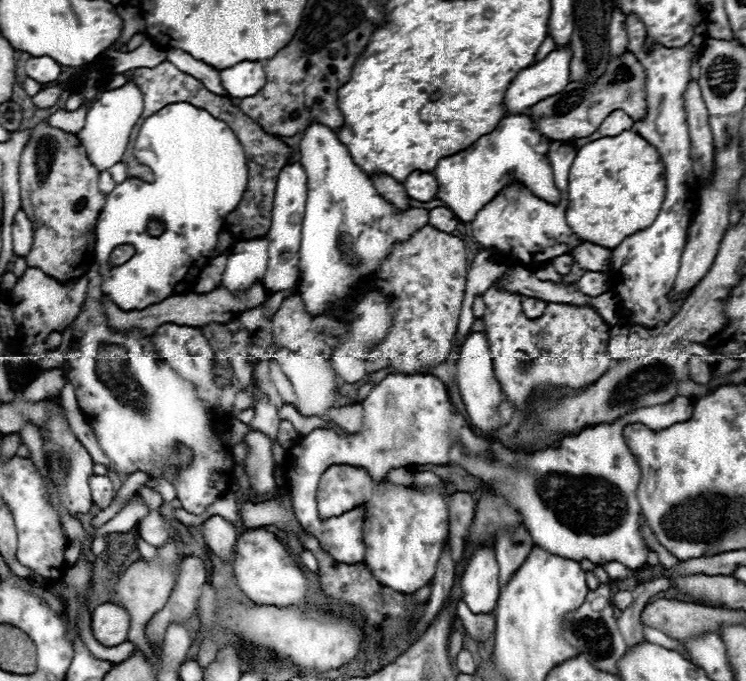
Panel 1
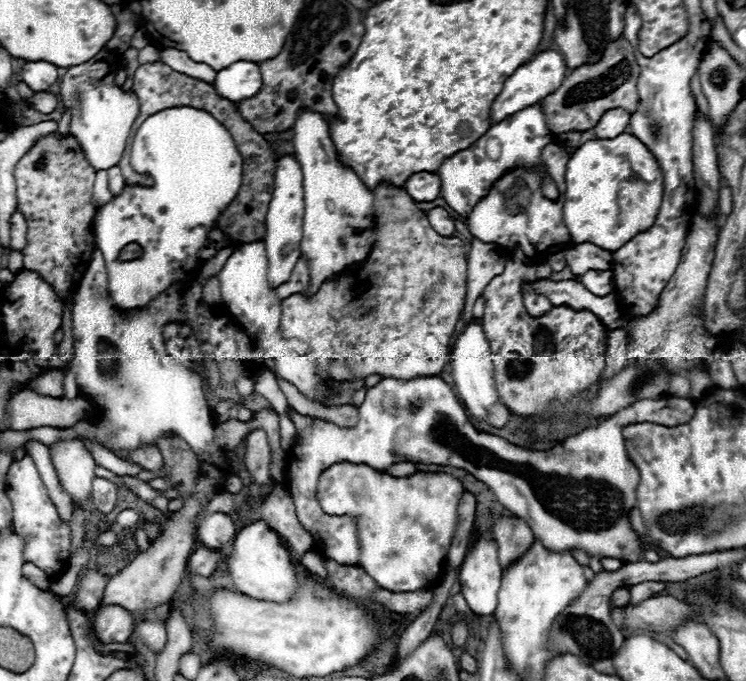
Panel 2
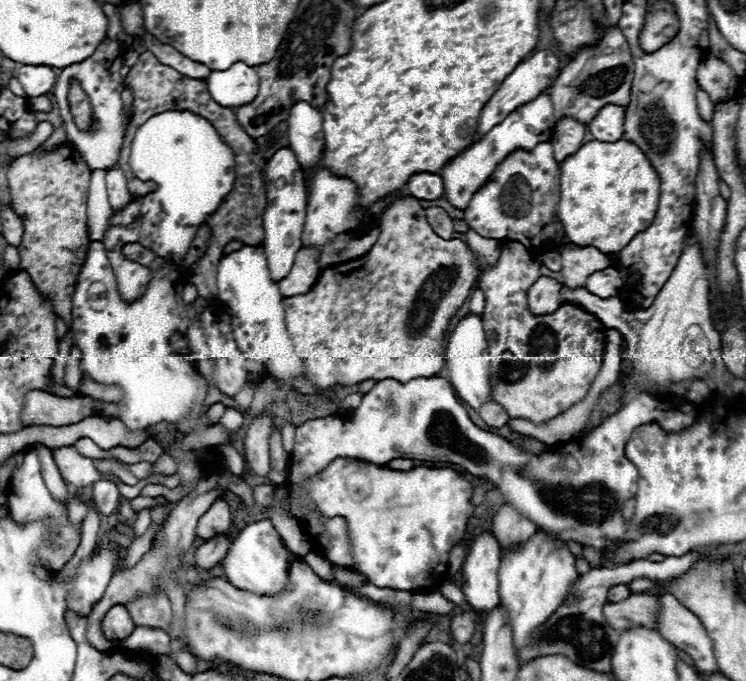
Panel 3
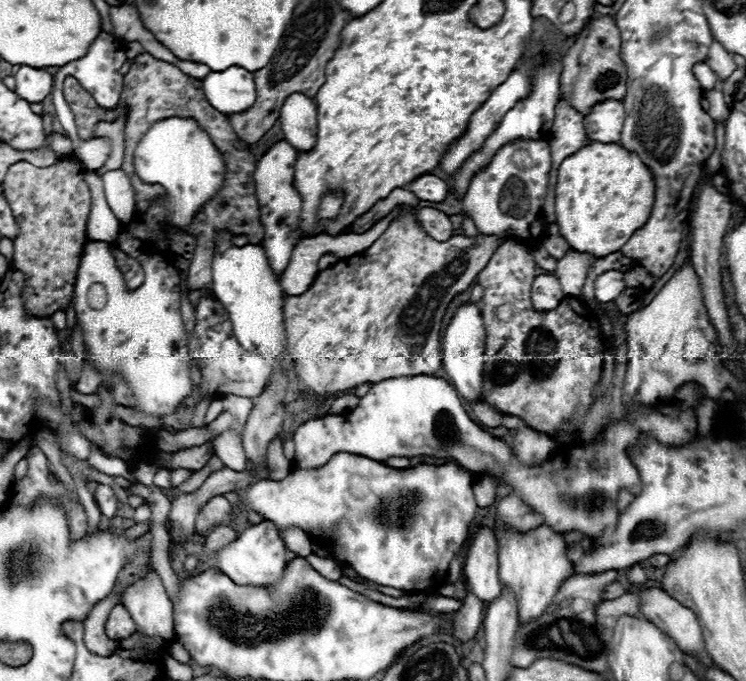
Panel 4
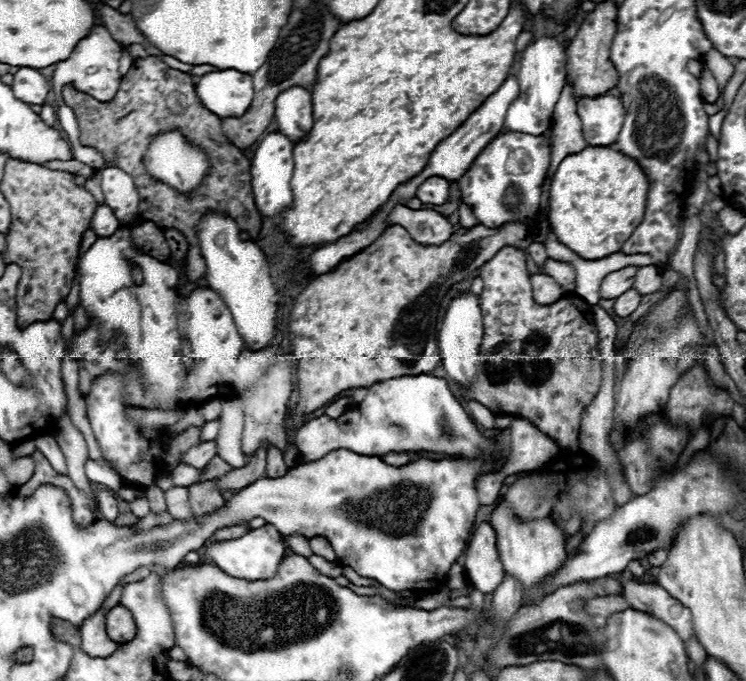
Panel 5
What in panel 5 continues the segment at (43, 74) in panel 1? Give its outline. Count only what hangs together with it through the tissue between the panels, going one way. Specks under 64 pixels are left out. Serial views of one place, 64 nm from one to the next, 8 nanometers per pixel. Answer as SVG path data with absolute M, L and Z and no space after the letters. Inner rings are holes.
M24 66L14 74L12 92L14 98L26 104L44 104L48 94L48 80L36 68Z

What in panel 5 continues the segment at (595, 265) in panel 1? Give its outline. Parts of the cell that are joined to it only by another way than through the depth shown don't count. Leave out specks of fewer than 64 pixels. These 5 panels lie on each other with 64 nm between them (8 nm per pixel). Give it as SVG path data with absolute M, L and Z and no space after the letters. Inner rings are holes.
M548 258L544 266L536 266L536 268L538 268L540 272L544 272L544 274L550 274L550 276L552 276L560 286L564 286L564 288L568 288L568 290L574 290L574 288L576 288L572 266Z

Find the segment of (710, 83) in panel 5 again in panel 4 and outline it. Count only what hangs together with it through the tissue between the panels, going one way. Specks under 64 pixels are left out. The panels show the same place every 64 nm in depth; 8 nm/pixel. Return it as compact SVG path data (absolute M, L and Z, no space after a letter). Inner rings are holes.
M714 86L712 90L706 90L706 92L704 92L704 98L706 98L708 104L710 104L710 108L708 108L710 116L712 116L712 118L718 118L720 122L724 122L724 120L728 118L730 110L728 110L728 106L726 106L726 102L724 102L722 88L720 88L720 86Z

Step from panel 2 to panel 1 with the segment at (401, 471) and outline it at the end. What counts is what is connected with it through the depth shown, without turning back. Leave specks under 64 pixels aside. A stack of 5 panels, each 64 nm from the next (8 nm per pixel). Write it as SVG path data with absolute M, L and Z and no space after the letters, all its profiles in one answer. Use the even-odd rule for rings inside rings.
M402 466L402 468L394 468L394 470L388 472L388 480L394 482L394 484L412 484L412 480L414 480L414 472L412 472L410 468L406 468L406 466Z

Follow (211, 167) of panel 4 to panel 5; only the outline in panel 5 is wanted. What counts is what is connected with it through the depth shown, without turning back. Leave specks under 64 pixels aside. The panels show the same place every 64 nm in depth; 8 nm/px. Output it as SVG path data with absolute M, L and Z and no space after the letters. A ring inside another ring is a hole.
M178 132L156 138L146 156L148 170L180 192L190 192L208 174L208 158L202 150L188 146Z

